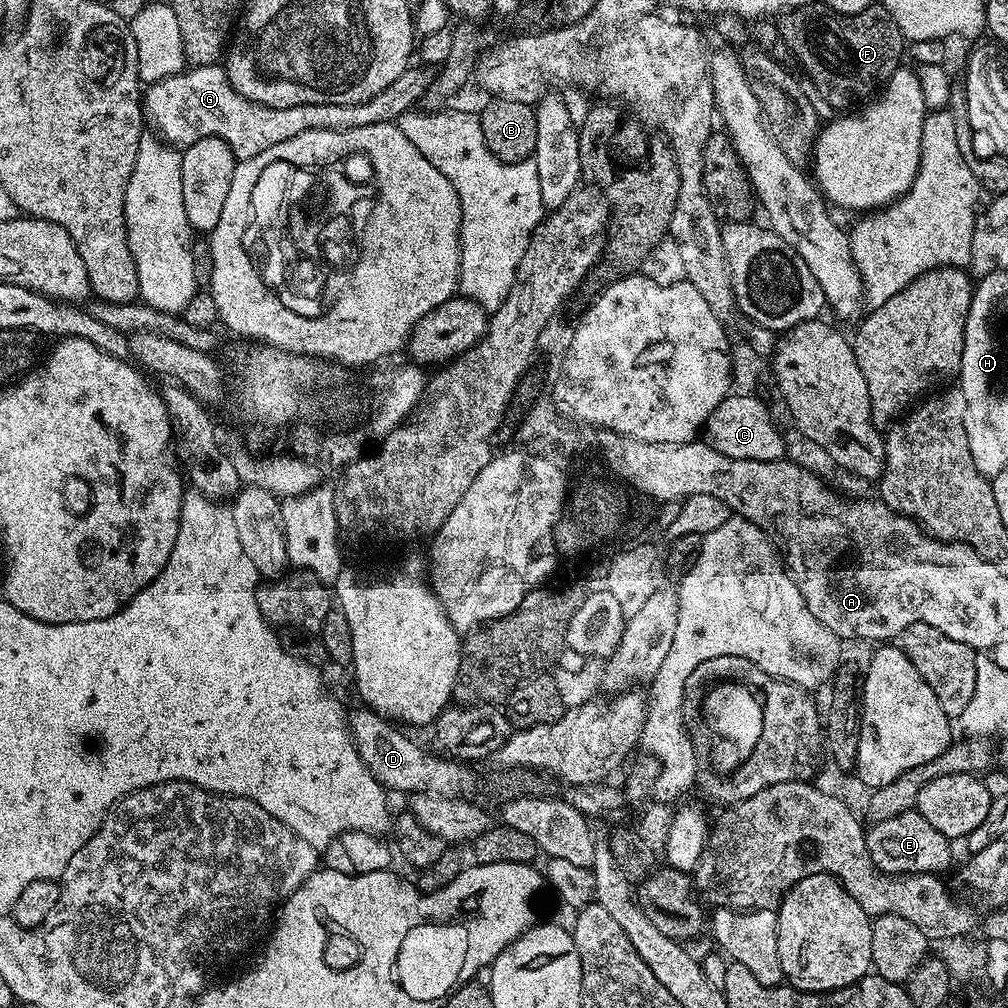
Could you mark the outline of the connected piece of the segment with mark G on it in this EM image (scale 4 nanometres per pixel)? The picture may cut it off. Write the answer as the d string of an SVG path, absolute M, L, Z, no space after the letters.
M219 63L198 65L149 83L142 96L142 107L147 119L160 127L159 135L173 146L187 146L202 138L217 136L228 143L237 161L249 160L262 154L262 150L270 150L270 146L278 146L278 142L306 134L306 130L354 130L378 122L393 123L403 112L419 105L428 85L434 80L427 67L416 67L410 66L395 82L390 82L382 94L374 94L374 98L366 102L275 108L238 94L228 80L227 71Z

